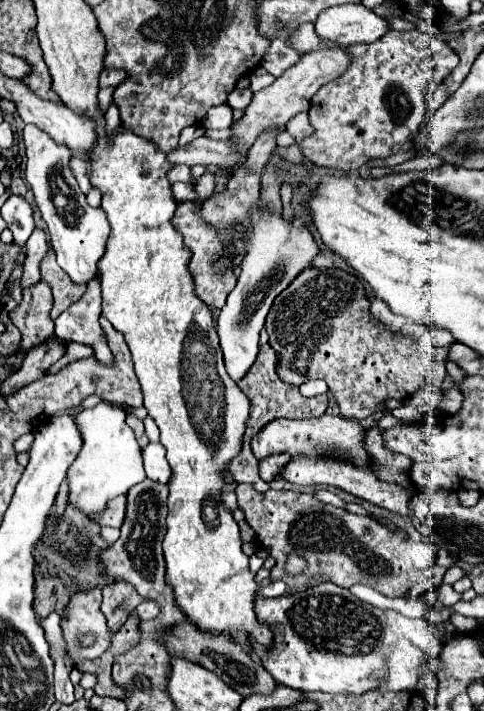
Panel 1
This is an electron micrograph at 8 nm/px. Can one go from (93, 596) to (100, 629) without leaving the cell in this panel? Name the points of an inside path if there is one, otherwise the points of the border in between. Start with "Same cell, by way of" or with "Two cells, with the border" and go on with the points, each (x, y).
Same cell, by way of (93, 612)

